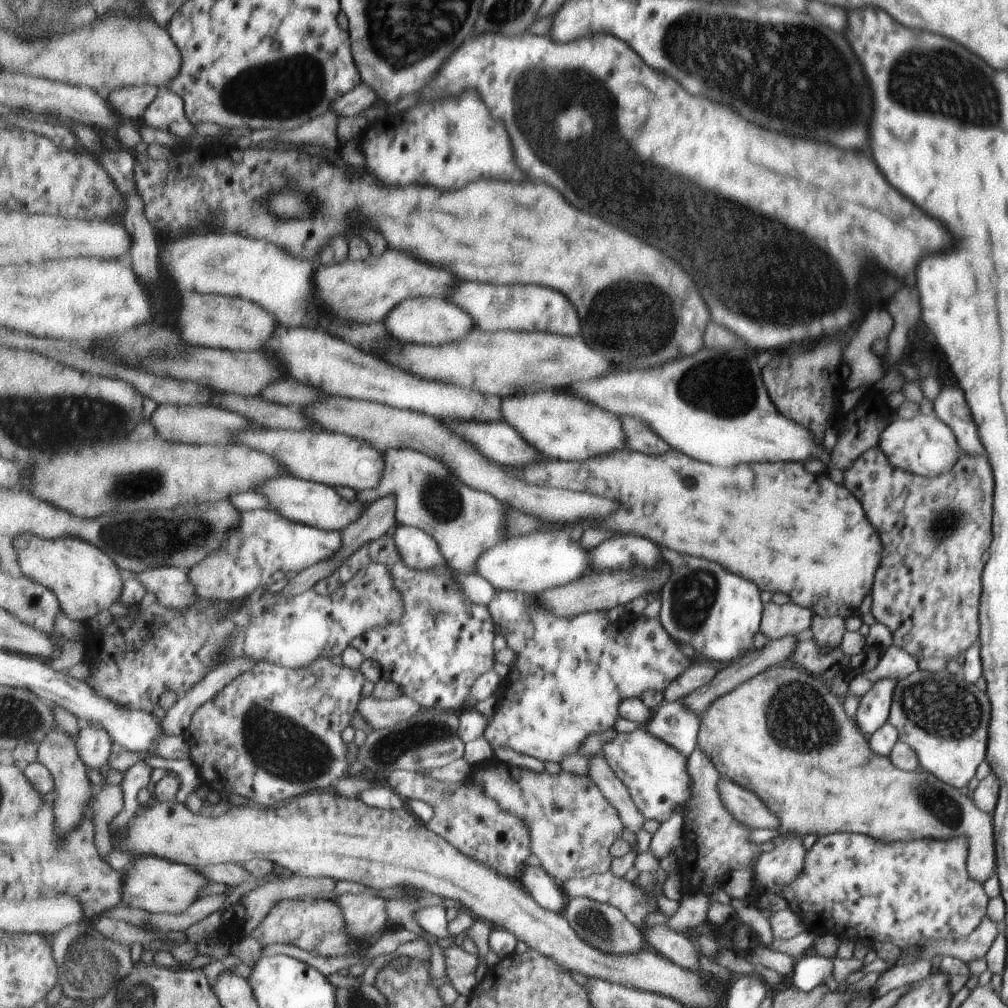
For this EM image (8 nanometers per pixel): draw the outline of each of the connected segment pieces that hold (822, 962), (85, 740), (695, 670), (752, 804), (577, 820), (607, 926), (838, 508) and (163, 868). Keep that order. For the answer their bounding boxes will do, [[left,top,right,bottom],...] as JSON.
[[792,952,833,992],[78,725,118,770],[663,661,723,702],[718,779,782,830],[465,757,624,882],[562,897,644,954],[509,450,884,620],[123,855,212,913]]

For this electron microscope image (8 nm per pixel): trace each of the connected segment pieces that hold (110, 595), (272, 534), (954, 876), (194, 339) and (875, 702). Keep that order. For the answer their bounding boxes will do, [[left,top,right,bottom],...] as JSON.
[[14,532,126,622],[188,509,342,601],[778,834,988,947],[178,292,276,350],[854,678,898,736]]

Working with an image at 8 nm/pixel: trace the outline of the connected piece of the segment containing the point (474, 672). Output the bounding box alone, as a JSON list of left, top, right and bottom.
[320,535,498,712]

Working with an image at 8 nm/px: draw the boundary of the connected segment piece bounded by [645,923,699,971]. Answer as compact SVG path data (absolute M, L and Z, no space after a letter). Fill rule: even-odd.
M666 923L646 927L645 932L651 949L685 969L699 971L698 951L682 933L669 929Z

